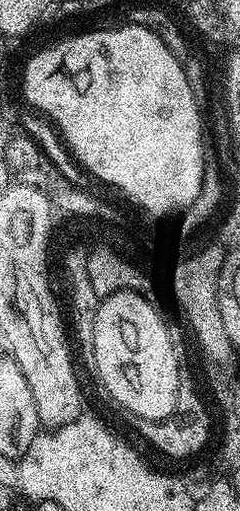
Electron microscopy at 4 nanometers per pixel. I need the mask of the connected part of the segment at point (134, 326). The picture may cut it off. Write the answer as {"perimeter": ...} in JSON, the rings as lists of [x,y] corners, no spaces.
{"perimeter":[[[119,289],[97,304],[90,332],[93,343],[90,365],[96,369],[105,391],[113,397],[111,400],[142,419],[154,421],[164,420],[174,411],[182,366],[172,333],[160,318],[160,311],[143,293]]]}

